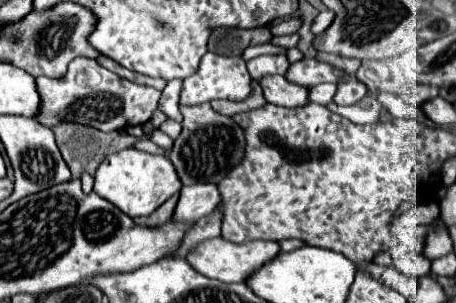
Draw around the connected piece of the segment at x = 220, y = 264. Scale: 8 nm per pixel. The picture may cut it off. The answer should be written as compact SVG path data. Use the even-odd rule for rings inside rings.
M217 237L217 239L207 239L199 243L199 247L195 247L187 255L187 261L205 277L219 279L223 283L245 283L251 277L251 273L255 273L255 269L261 269L261 265L269 263L279 253L281 253L281 245L277 241L249 241L241 245L241 243L231 243L231 241L225 241L223 237Z

